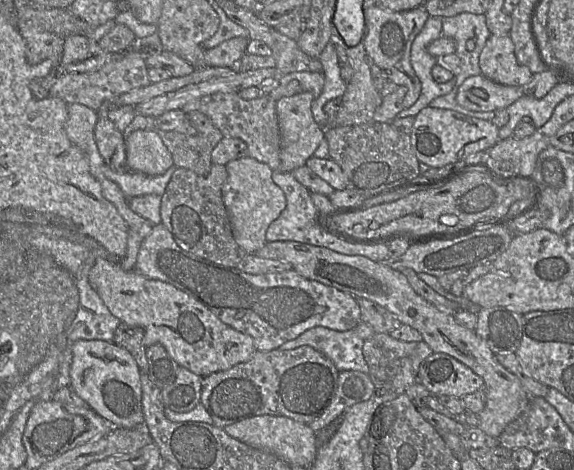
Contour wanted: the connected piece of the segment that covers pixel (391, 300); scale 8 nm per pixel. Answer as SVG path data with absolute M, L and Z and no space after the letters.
M296 241L267 242L255 254L261 258L290 263L293 270L309 280L334 287L355 298L368 299L386 308L402 324L420 332L423 340L433 352L448 354L469 367L484 381L486 404L478 414L478 427L487 435L499 438L507 425L525 410L530 398L518 377L498 362L495 353L476 334L475 330L460 325L455 320L454 314L440 311L418 295L400 271L372 261L365 256L344 255L325 247Z

